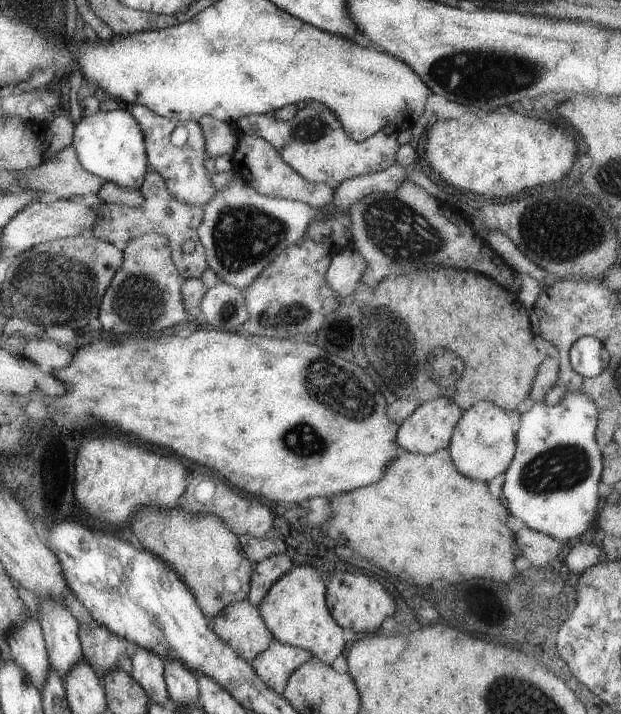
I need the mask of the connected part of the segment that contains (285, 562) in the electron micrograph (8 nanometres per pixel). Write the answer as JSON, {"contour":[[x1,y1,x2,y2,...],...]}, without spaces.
{"contour":[[285,553,268,556,253,565,246,596,248,601,257,606,268,588,271,588,271,585,293,566,290,556]]}

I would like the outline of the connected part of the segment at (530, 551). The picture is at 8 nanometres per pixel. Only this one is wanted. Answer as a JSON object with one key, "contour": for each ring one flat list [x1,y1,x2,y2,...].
{"contour":[[527,527,518,529,513,536,515,536,515,546,531,562,531,566,543,566,543,564,555,562,555,556,559,553,562,543,560,540,552,539]]}

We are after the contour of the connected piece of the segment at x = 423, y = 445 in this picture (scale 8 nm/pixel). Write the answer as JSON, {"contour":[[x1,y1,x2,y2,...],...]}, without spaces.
{"contour":[[445,397,419,405,397,429,395,444,410,453,430,455,446,449,462,410]]}

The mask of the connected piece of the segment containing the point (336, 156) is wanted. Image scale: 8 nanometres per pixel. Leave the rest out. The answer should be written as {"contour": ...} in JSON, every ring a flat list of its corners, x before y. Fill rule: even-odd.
{"contour":[[308,100,307,105,299,109,295,116,292,116,289,120,275,122,271,132,253,132,253,134,260,139,266,140,279,153,279,156,305,180,328,184,332,189,350,178,382,171,391,166,391,163,394,162,394,154,399,148,395,141,399,134,397,123,383,125,372,138,358,143,347,138,347,135,343,132,342,124,334,112,331,112,324,104,311,100]]}

